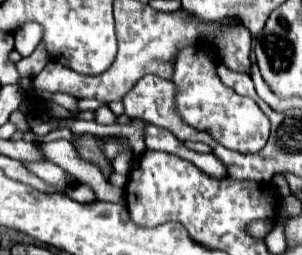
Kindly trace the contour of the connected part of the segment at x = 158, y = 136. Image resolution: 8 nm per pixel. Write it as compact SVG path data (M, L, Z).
M147 124L145 128L145 144L147 144L147 150L165 150L171 154L179 154L181 158L185 158L187 154L187 148L169 130L153 124Z

